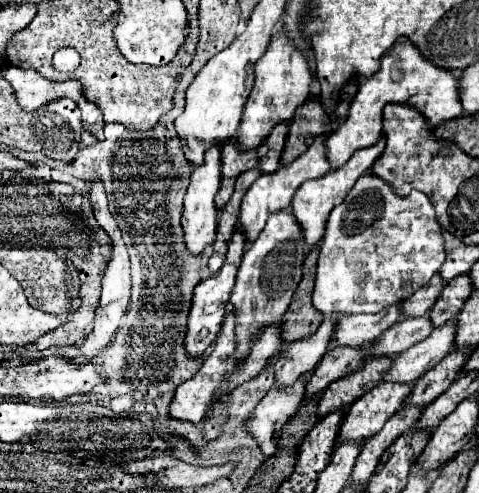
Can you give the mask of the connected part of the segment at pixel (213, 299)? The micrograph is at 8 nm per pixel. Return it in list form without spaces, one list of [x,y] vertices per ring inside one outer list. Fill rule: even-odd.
[[[235,230],[233,238],[229,242],[229,252],[227,252],[227,258],[225,258],[221,270],[217,274],[209,276],[207,280],[199,282],[193,290],[193,308],[191,308],[189,322],[187,322],[187,354],[191,354],[191,356],[205,354],[207,348],[211,346],[211,342],[215,340],[221,324],[223,324],[223,318],[227,312],[227,302],[229,302],[231,290],[235,286],[235,276],[237,276],[239,262],[243,256],[243,246],[245,246],[245,236],[241,230]],[[235,236],[241,236],[241,238],[235,238]]]

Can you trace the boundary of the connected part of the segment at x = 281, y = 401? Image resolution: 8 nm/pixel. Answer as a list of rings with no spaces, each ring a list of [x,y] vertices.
[[[301,376],[287,388],[271,388],[257,404],[253,418],[249,420],[249,428],[265,456],[271,456],[275,452],[275,442],[281,426],[297,412],[299,404],[303,402],[307,378],[309,376]]]

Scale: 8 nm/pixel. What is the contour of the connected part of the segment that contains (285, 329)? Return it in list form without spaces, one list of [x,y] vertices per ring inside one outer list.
[[[315,244],[311,248],[311,252],[307,254],[307,258],[303,262],[303,280],[299,282],[299,286],[295,290],[295,296],[293,296],[293,302],[283,316],[281,338],[287,340],[287,342],[311,336],[319,328],[321,320],[325,318],[311,302],[317,256],[319,256],[319,244]]]

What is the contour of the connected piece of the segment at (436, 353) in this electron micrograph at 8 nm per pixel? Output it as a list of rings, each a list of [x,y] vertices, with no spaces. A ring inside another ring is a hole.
[[[447,322],[431,332],[429,338],[417,342],[409,350],[395,356],[393,366],[385,372],[383,380],[389,382],[415,382],[423,372],[437,366],[455,348],[455,322]]]

